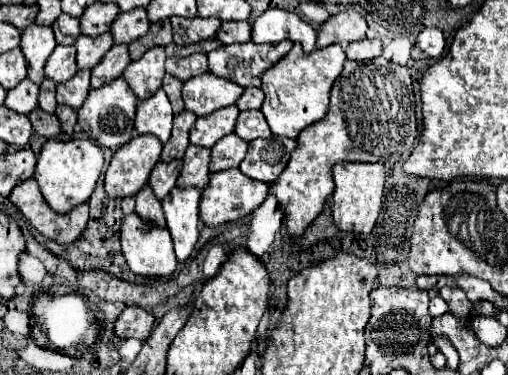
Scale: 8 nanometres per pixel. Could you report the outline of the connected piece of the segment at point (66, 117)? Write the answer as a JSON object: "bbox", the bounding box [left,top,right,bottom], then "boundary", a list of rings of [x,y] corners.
{"bbox":[56,106,78,134],"boundary":[[[58,106],[58,108],[56,108],[56,116],[58,116],[60,124],[62,124],[62,130],[64,130],[66,134],[72,134],[72,128],[74,128],[74,124],[76,124],[76,120],[78,120],[76,110],[72,110],[70,106]]]}

